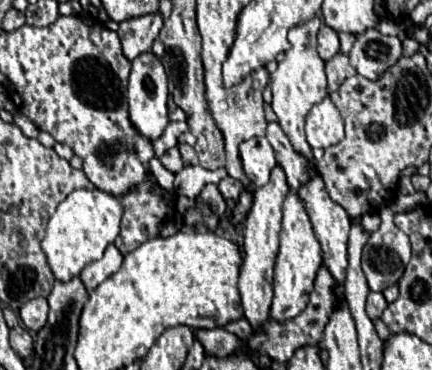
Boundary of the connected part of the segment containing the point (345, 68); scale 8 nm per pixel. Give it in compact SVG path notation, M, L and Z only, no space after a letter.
M338 52L338 56L334 56L334 60L326 62L326 76L328 76L328 92L338 90L338 86L342 84L342 80L346 80L348 76L354 76L356 70L352 68L350 60L346 54Z

